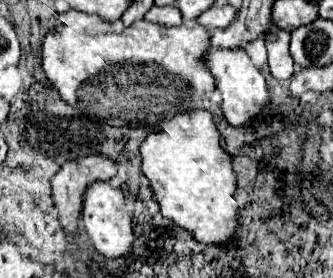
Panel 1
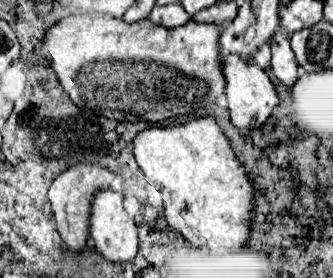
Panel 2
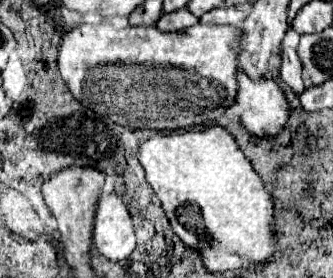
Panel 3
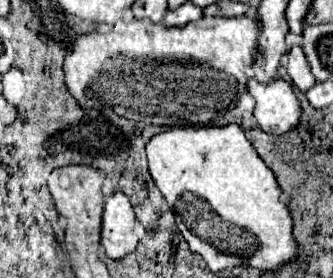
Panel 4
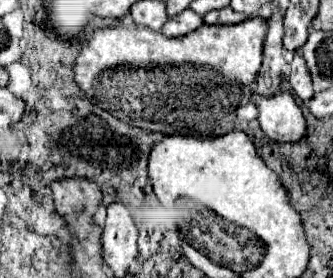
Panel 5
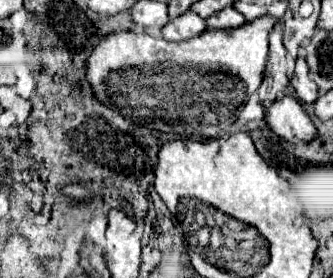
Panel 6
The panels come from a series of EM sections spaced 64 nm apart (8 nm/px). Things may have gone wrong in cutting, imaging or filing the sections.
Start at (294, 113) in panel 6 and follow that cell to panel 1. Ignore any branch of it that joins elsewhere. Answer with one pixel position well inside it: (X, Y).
(245, 93)

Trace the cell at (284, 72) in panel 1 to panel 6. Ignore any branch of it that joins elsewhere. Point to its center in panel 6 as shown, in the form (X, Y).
(308, 91)

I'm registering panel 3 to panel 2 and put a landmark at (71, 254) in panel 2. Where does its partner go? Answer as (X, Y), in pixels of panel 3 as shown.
(67, 250)

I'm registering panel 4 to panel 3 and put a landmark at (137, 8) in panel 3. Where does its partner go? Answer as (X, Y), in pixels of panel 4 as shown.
(139, 1)

